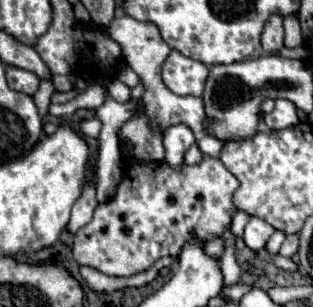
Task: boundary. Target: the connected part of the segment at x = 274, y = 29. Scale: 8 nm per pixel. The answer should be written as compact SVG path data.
M272 16L262 32L262 50L268 54L276 54L280 48L284 48L282 16Z

